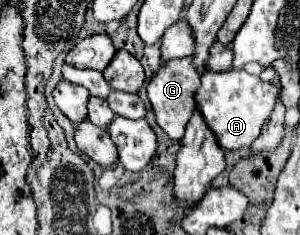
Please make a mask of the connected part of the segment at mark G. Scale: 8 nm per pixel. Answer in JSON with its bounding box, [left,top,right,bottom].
[148,56,200,142]

